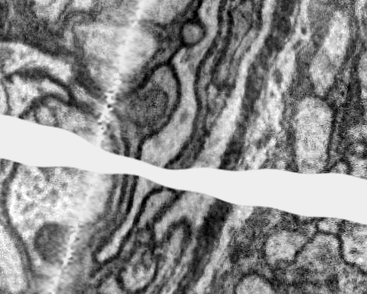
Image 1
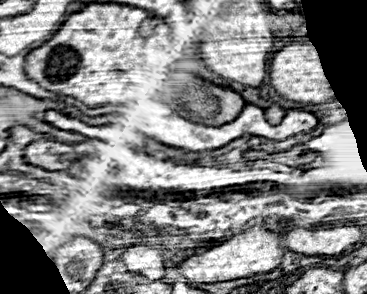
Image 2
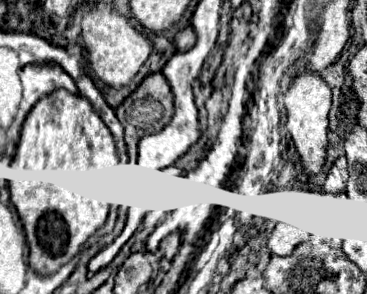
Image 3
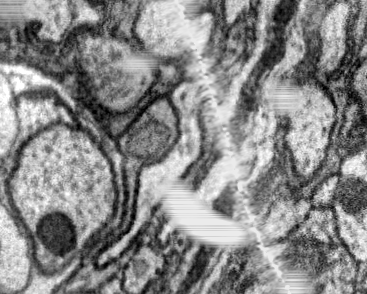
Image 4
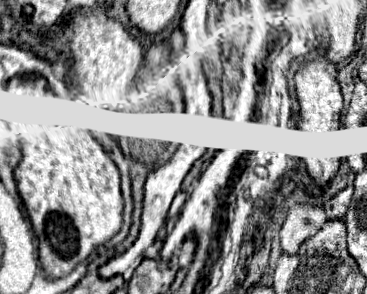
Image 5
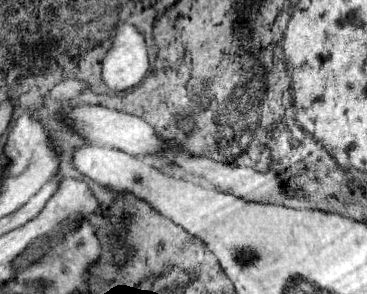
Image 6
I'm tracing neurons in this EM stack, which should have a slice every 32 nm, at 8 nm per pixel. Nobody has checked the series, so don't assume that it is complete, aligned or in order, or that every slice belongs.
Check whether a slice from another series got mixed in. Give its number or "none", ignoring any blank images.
6

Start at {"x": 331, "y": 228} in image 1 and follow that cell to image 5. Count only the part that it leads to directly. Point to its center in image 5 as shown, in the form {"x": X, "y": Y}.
{"x": 338, "y": 208}

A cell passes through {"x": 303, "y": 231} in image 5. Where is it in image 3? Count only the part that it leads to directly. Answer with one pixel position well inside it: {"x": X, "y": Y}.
{"x": 292, "y": 233}

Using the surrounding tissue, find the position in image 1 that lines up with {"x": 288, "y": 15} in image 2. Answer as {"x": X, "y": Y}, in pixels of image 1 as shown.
{"x": 104, "y": 0}

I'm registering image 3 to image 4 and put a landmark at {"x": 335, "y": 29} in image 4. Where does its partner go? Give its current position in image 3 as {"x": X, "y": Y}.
{"x": 336, "y": 17}

